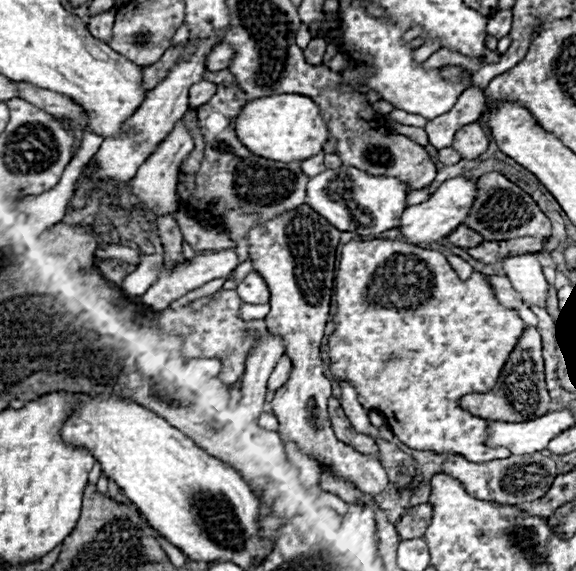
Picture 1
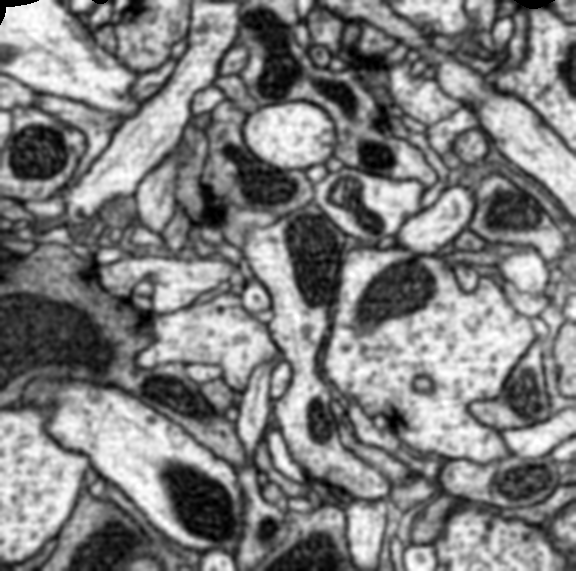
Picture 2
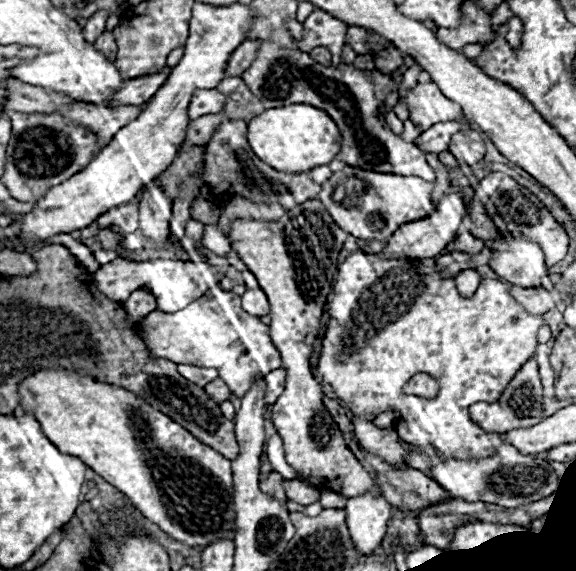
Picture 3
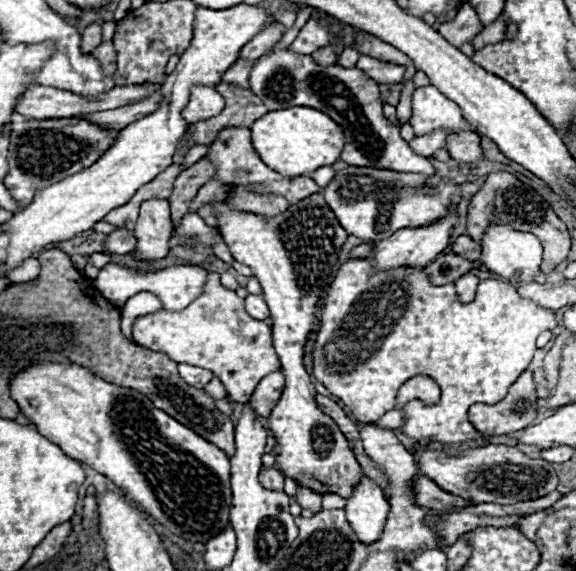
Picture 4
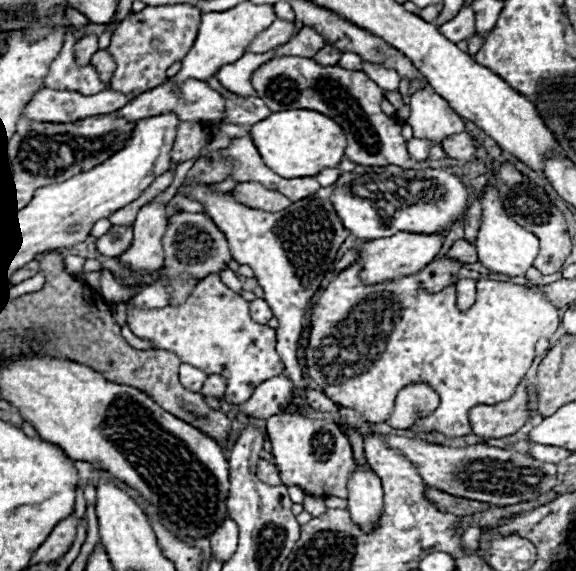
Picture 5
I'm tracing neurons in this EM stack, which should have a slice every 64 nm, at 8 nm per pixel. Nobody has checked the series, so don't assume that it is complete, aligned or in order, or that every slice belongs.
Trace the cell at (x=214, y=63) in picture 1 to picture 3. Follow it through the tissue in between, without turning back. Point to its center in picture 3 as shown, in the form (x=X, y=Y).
(x=243, y=57)

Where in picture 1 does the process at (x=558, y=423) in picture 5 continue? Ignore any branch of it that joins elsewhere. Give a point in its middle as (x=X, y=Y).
(x=523, y=438)

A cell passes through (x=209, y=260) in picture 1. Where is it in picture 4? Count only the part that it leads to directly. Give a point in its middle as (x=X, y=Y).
(x=178, y=286)

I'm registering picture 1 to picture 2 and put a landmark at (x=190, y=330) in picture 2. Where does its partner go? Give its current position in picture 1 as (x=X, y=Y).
(x=185, y=326)

